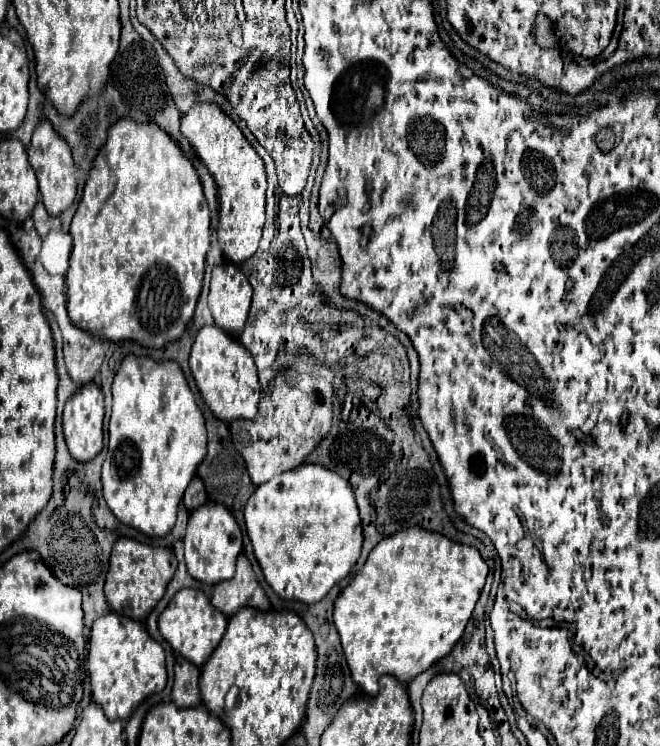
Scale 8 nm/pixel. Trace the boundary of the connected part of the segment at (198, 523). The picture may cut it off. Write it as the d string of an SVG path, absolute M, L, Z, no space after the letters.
M205 502L205 506L199 506L189 514L187 534L183 538L185 542L185 562L187 572L207 584L217 584L221 580L229 580L235 574L235 558L243 548L241 542L241 528L233 514L215 502Z

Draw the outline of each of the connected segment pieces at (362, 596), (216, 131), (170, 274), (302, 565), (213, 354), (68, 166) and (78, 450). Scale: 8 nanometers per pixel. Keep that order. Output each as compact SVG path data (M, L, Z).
M413 526L383 538L371 550L363 570L339 594L333 612L333 622L341 636L349 670L361 690L371 696L377 694L377 680L383 674L391 674L401 684L407 684L431 664L447 656L471 618L475 602L479 600L479 594L485 586L485 578L487 562L481 558L479 550L453 542L439 532Z
M197 102L181 120L181 134L187 136L219 188L219 244L223 254L241 264L251 258L259 246L265 224L265 164L247 142L239 126L213 102Z
M129 118L109 126L107 142L93 160L83 198L73 216L71 236L73 250L65 284L67 310L75 326L97 338L135 340L149 348L163 348L183 334L203 288L211 220L197 170L165 130Z
M303 464L257 486L253 496L245 504L245 524L255 558L269 586L281 598L299 600L305 604L319 602L337 582L347 578L357 564L363 546L363 526L349 482L319 464Z
M203 326L193 342L189 366L203 400L213 410L213 414L217 414L217 418L221 418L223 422L233 422L237 418L255 418L257 402L261 398L261 384L253 356L241 346L237 338L229 336L219 326Z
M41 120L33 130L27 154L29 154L29 164L37 174L39 194L41 194L41 200L43 200L47 212L53 214L53 216L59 216L65 208L71 206L71 202L75 200L75 192L77 192L75 162L73 162L69 144L59 134L55 134L55 130L53 130L49 120L45 120L45 122Z
M95 382L81 386L65 404L63 434L77 462L93 460L103 448L103 392Z

